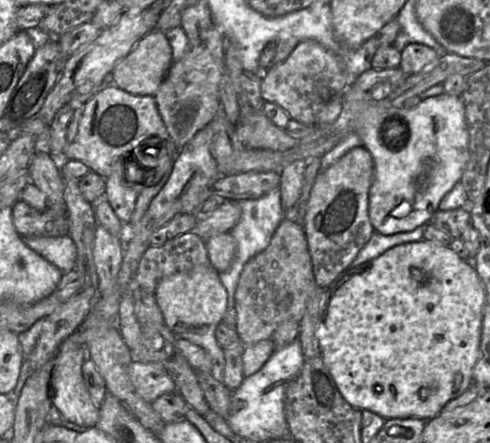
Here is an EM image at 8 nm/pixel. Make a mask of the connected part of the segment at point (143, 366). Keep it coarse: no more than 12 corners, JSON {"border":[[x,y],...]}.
{"border":[[133,360],[129,377],[148,402],[177,392],[160,364]]}

